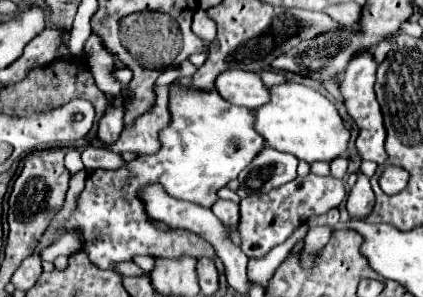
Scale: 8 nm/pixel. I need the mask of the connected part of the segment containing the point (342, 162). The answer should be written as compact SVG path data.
M336 157L336 161L330 163L330 175L336 177L336 179L342 179L346 175L346 169L348 169L348 159L346 157Z

